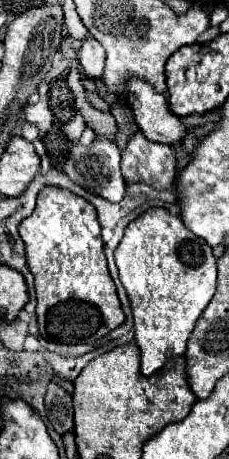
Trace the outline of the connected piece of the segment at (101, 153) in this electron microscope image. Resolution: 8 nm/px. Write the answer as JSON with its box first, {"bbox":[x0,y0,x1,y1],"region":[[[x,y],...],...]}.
{"bbox":[64,139,126,203],"region":[[[96,139],[92,145],[70,143],[68,157],[64,161],[64,173],[80,187],[84,187],[84,189],[88,189],[112,203],[118,203],[124,197],[126,183],[120,173],[120,149],[114,143],[114,139]]]}

